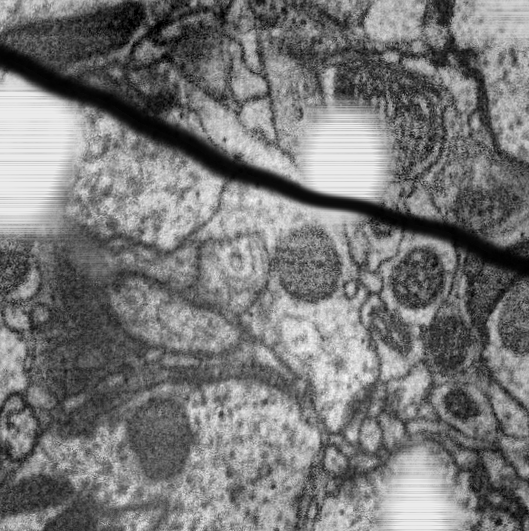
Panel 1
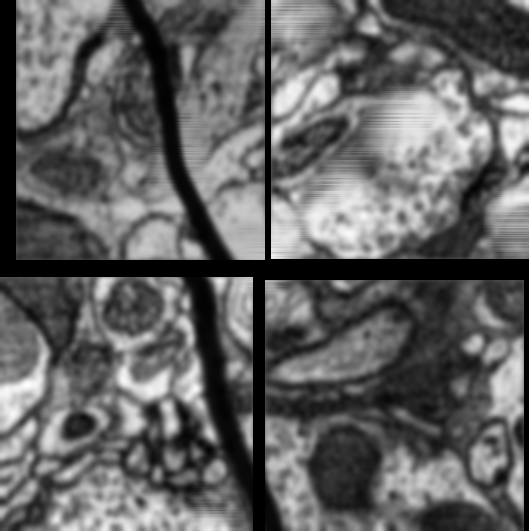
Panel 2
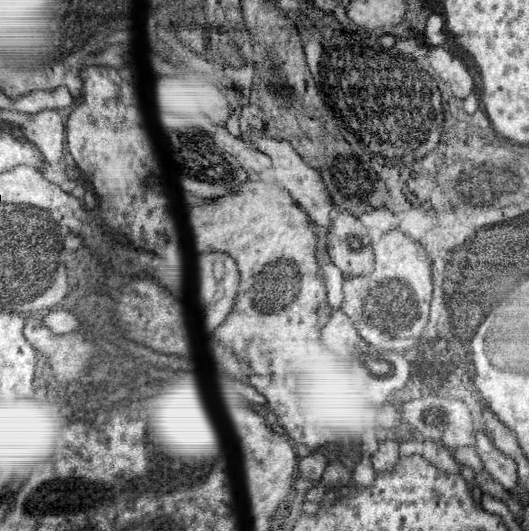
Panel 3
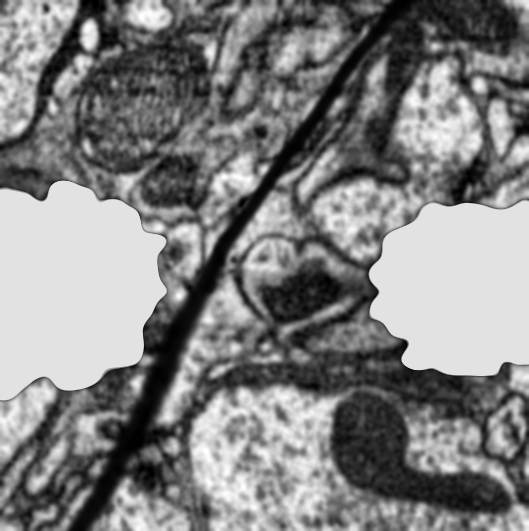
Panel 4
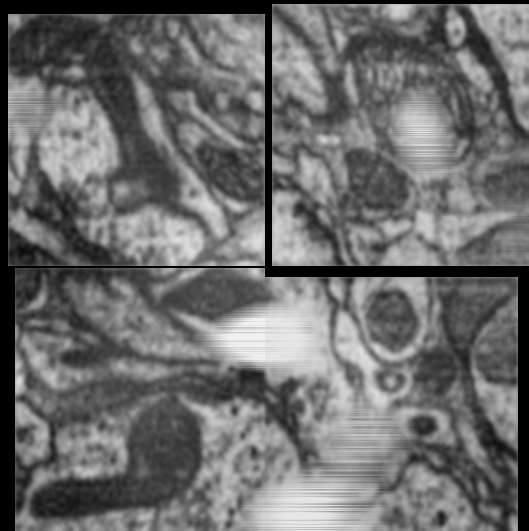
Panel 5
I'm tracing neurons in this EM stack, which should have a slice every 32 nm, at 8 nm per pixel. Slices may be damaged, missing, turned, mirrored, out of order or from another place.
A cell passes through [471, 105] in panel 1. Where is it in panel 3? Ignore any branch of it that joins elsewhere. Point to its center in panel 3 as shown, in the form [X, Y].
[450, 72]

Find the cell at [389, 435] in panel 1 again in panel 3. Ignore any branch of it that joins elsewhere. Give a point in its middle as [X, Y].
[383, 460]

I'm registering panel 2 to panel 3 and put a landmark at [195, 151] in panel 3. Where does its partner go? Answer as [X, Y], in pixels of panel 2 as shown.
[299, 145]

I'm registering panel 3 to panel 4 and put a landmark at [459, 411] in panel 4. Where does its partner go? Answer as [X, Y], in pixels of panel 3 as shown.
[82, 414]

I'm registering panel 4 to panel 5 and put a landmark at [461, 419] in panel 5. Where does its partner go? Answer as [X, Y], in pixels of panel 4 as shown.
[74, 420]

